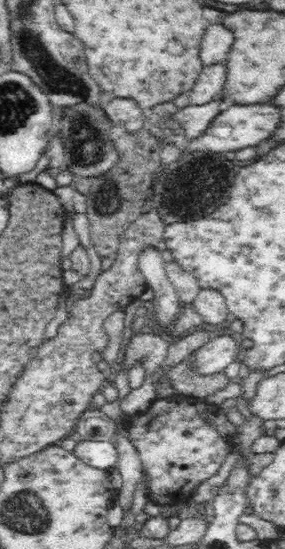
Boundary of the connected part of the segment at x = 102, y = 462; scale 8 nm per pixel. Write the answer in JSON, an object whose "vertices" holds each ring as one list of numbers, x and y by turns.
{"vertices":[[84,440,73,451,85,463,110,471,119,463,119,452,113,441]]}

